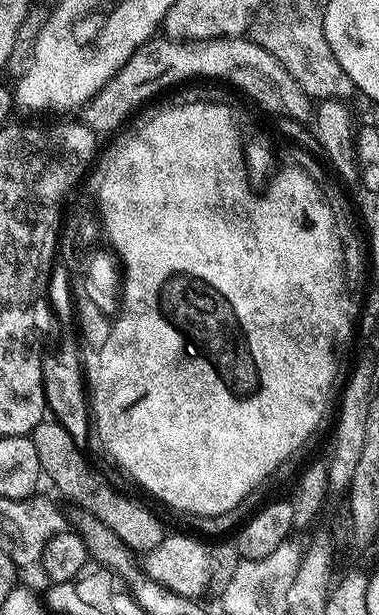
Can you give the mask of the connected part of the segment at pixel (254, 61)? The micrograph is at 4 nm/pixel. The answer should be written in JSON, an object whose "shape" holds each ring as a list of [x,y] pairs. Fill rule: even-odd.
{"shape":[[[152,37],[138,47],[133,57],[125,61],[123,68],[89,102],[83,104],[81,119],[93,132],[115,131],[134,107],[141,106],[146,99],[174,83],[183,83],[186,79],[223,79],[240,68],[257,68],[266,73],[272,70],[273,64],[272,55],[249,37],[190,40],[188,43]]]}

